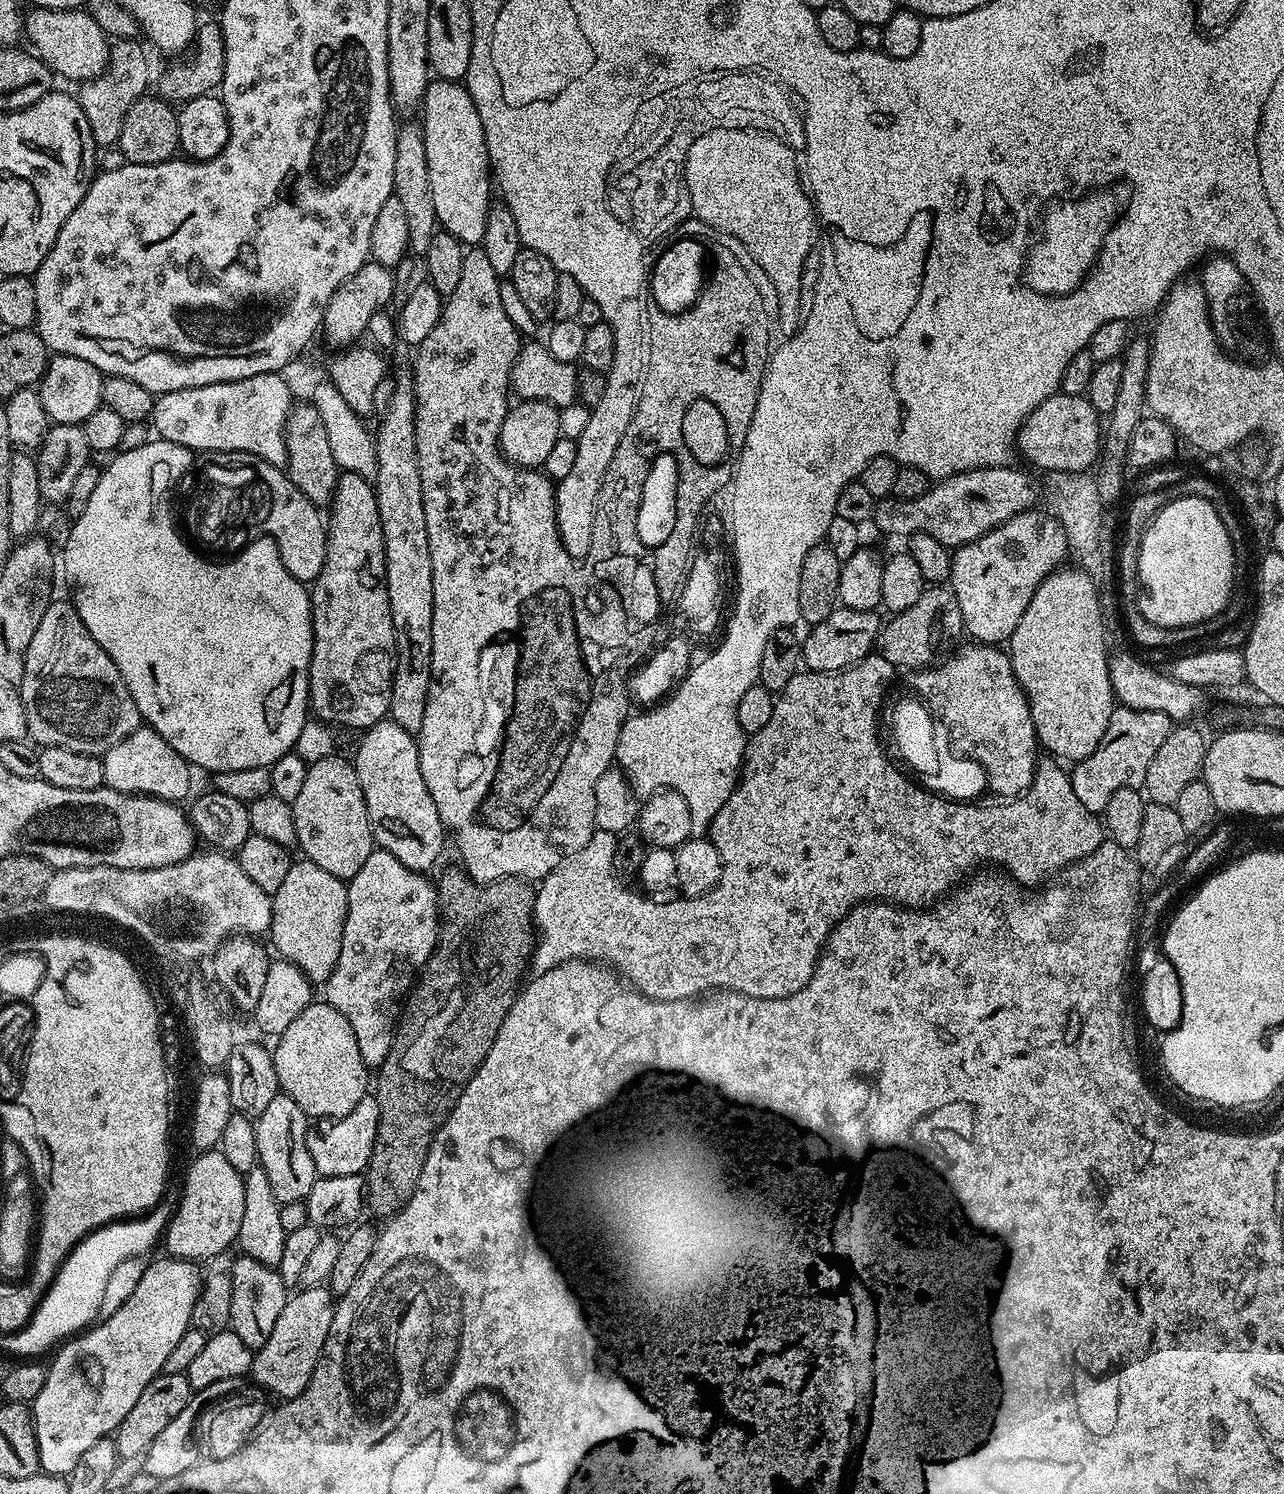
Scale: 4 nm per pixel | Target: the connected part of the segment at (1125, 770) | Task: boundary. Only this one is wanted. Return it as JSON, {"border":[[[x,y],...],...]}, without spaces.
{"border":[[[1113,707],[1110,726],[1106,734],[1102,734],[1102,742],[1098,742],[1098,750],[1094,750],[1094,754],[1071,765],[1070,775],[1074,794],[1078,794],[1078,802],[1082,802],[1086,810],[1103,814],[1106,810],[1106,802],[1110,802],[1111,796],[1116,791],[1123,788],[1143,789],[1146,770],[1150,770],[1150,762],[1154,762],[1154,754],[1158,746],[1166,742],[1173,727],[1173,720],[1158,710]]]}

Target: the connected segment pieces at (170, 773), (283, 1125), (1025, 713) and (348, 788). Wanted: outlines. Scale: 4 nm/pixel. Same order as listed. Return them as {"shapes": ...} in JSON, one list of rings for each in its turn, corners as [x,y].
{"shapes":[[[[147,726],[136,728],[134,734],[122,738],[122,742],[118,742],[118,746],[104,753],[102,759],[104,761],[104,783],[109,788],[119,792],[129,792],[135,796],[153,796],[159,800],[173,802],[184,802],[184,799],[185,801],[189,799],[188,791],[192,788],[193,769],[188,761],[183,760],[178,754],[178,750],[174,750],[170,742],[166,742],[166,738],[162,738],[162,734],[158,734],[153,728]]],[[[278,1094],[266,1105],[260,1116],[255,1117],[256,1137],[258,1138],[258,1167],[270,1178],[270,1190],[279,1204],[305,1201],[318,1178],[314,1158],[308,1149],[310,1135],[309,1117],[294,1102],[294,1098]]],[[[975,642],[959,648],[945,664],[940,662],[911,673],[915,695],[926,702],[942,728],[944,723],[943,731],[952,748],[981,764],[988,775],[987,787],[1000,795],[997,797],[1015,798],[1031,788],[1038,759],[1038,741],[1028,699],[1016,681],[1007,651]]],[[[340,754],[322,758],[306,770],[306,779],[302,781],[302,791],[292,803],[296,842],[303,859],[322,866],[334,878],[349,881],[362,870],[366,858],[374,850],[374,841],[370,822],[366,814],[366,798],[358,782],[355,763],[351,759],[343,760]]]]}

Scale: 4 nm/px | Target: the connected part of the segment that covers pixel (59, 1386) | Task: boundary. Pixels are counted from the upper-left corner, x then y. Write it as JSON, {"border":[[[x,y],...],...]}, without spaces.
{"border":[[[163,1259],[154,1261],[137,1278],[132,1293],[121,1302],[117,1312],[110,1313],[104,1321],[101,1319],[91,1330],[69,1339],[55,1353],[57,1356],[53,1358],[52,1364],[47,1365],[46,1386],[42,1386],[30,1404],[32,1420],[36,1424],[41,1473],[67,1477],[74,1466],[78,1466],[78,1458],[82,1458],[82,1454],[86,1454],[94,1442],[111,1437],[126,1414],[130,1414],[134,1402],[138,1402],[142,1390],[146,1390],[152,1379],[164,1372],[164,1363],[170,1350],[174,1350],[178,1338],[186,1334],[192,1323],[194,1302],[200,1293],[202,1272],[193,1261]]]}

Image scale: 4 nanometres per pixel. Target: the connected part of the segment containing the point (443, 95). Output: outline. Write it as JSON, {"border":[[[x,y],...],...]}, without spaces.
{"border":[[[433,79],[424,92],[424,102],[422,105],[422,127],[424,129],[424,141],[426,142],[426,170],[430,170],[430,194],[434,197],[434,214],[436,215],[437,225],[443,231],[448,232],[454,239],[460,241],[465,246],[476,246],[481,243],[483,234],[486,231],[486,220],[490,200],[488,198],[494,194],[494,177],[490,171],[490,161],[488,158],[488,147],[486,146],[486,134],[482,130],[482,118],[478,118],[478,110],[474,106],[474,98],[470,98],[467,87],[463,83],[454,80]]]}

